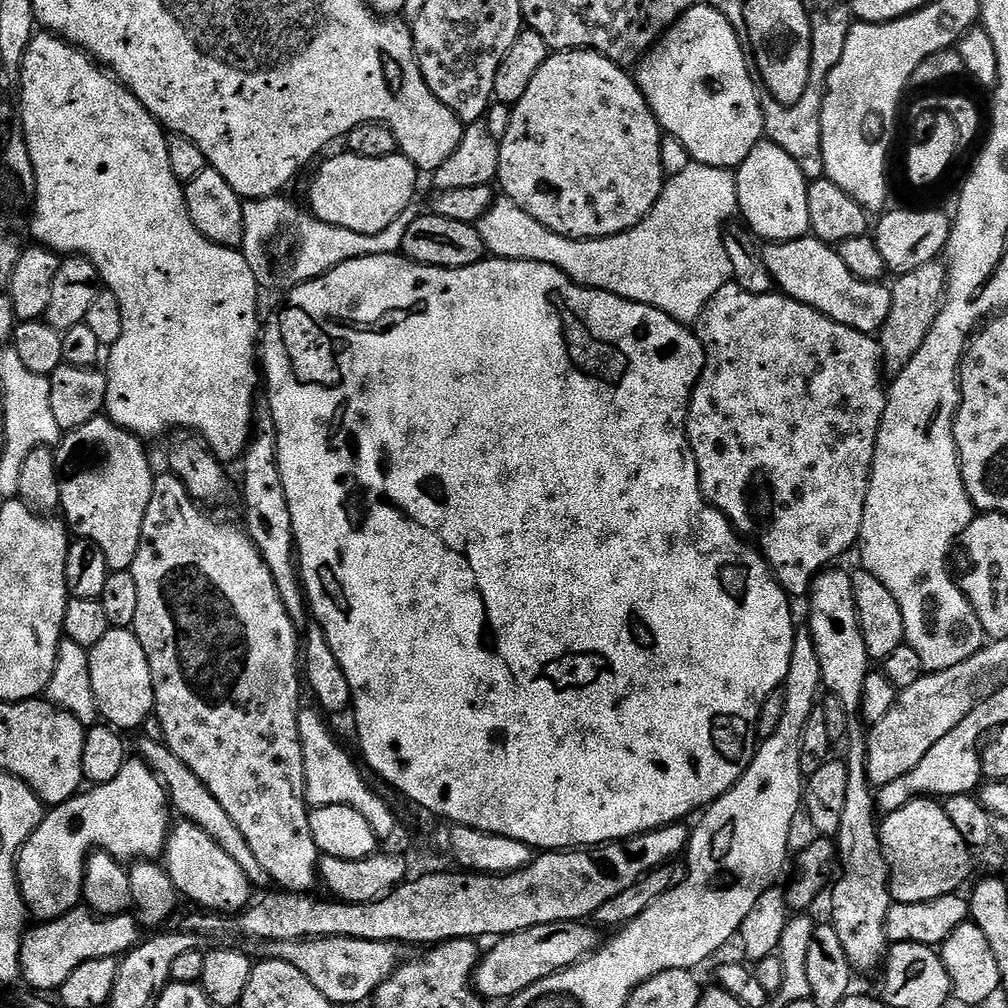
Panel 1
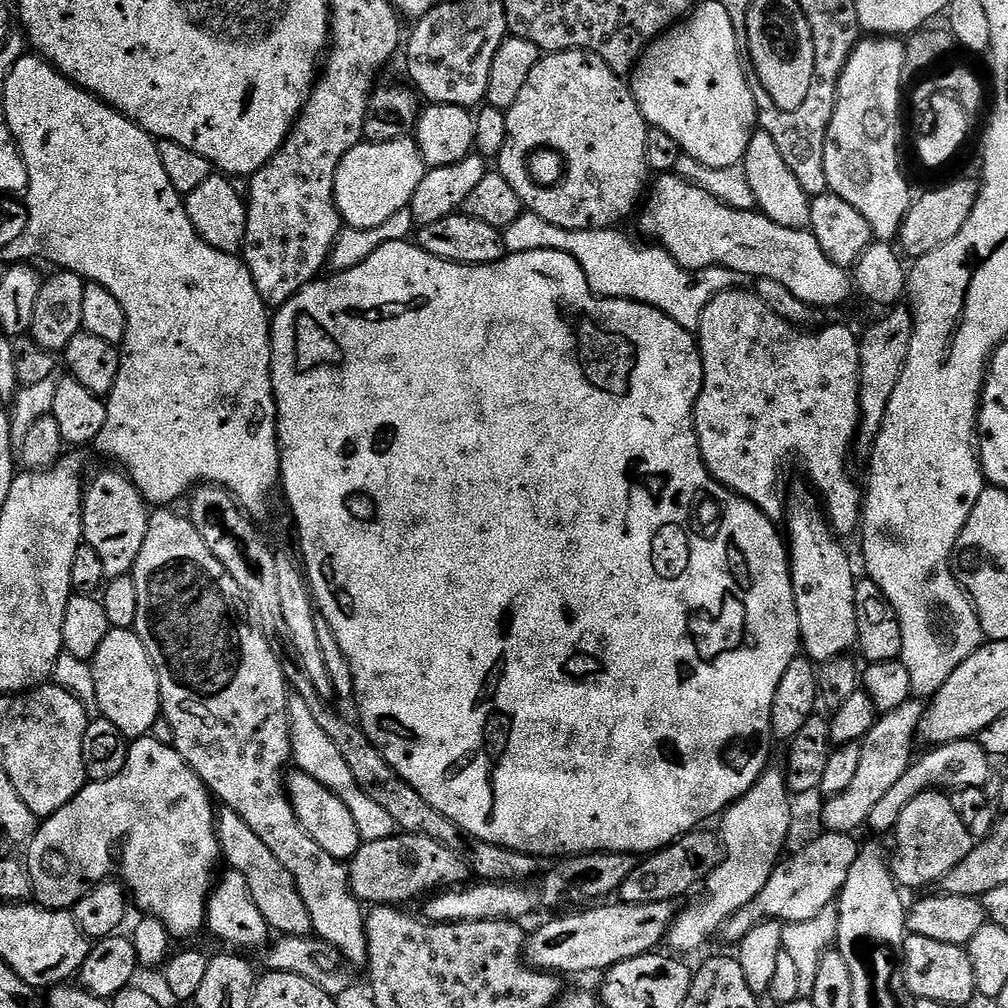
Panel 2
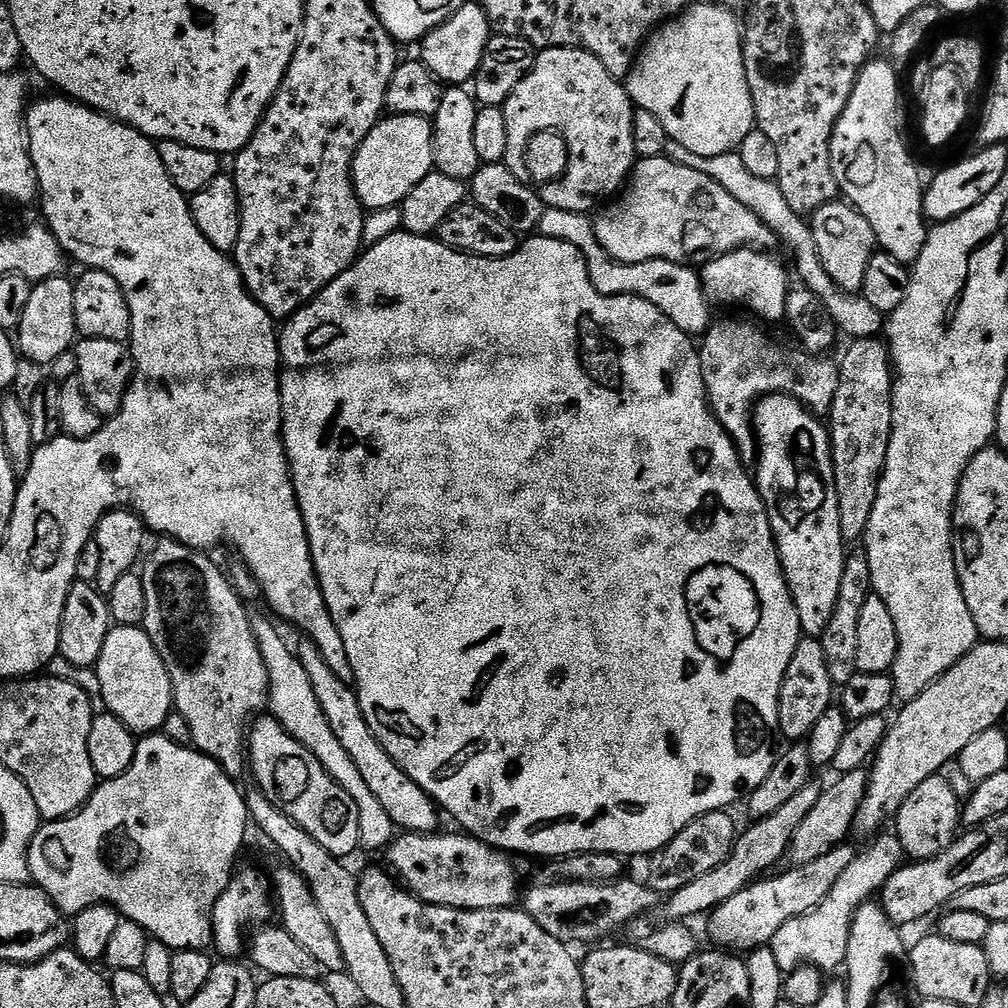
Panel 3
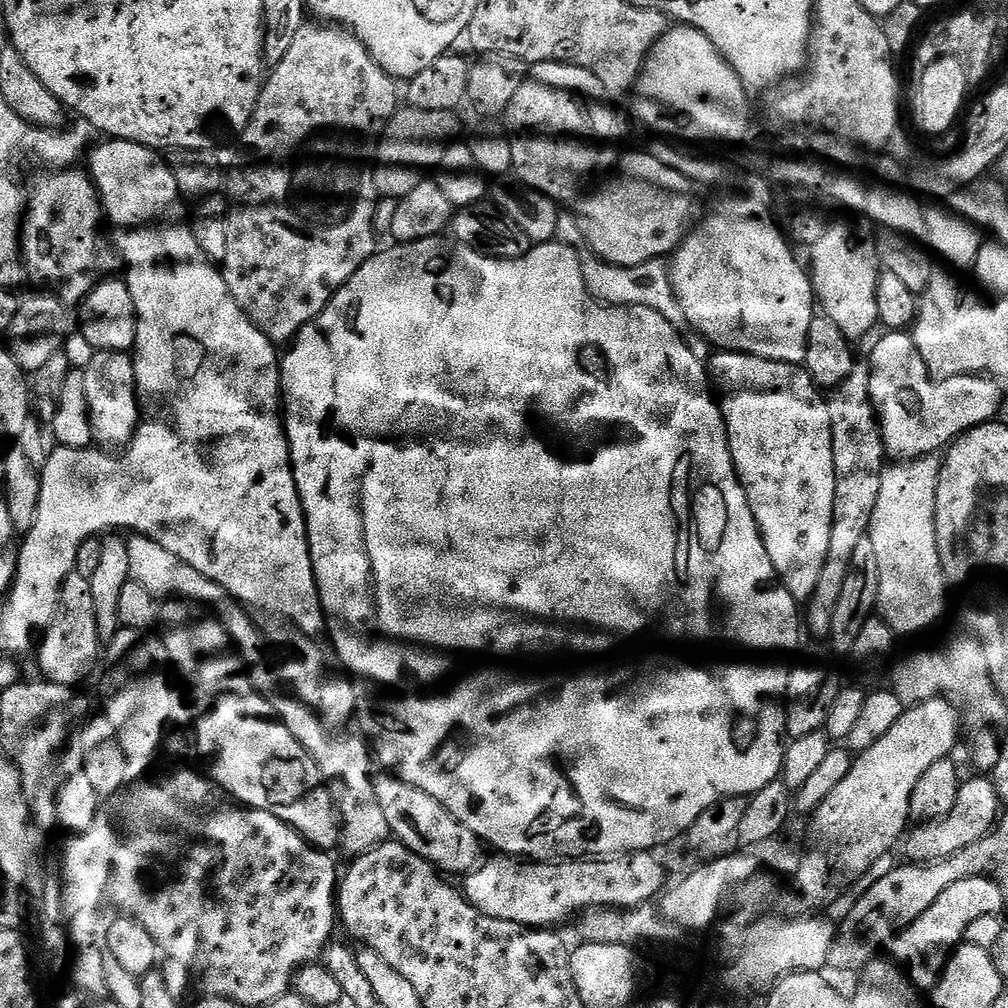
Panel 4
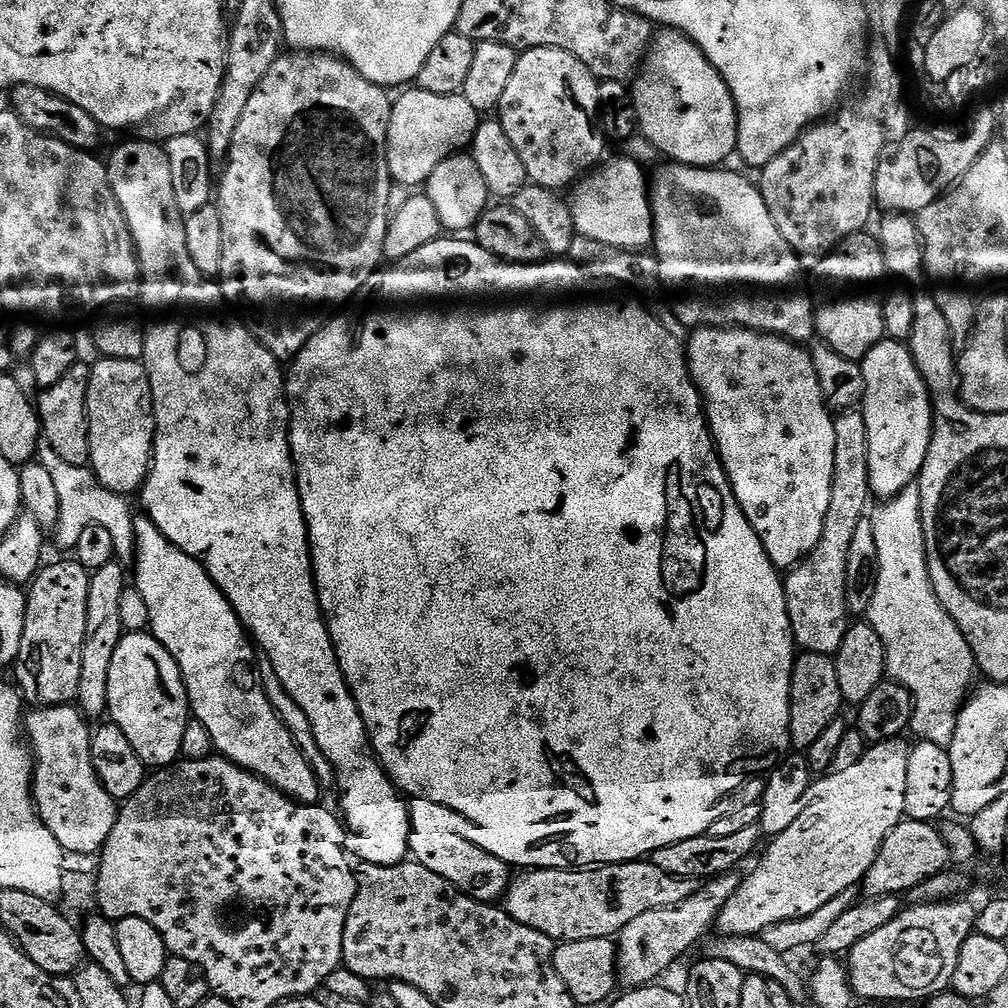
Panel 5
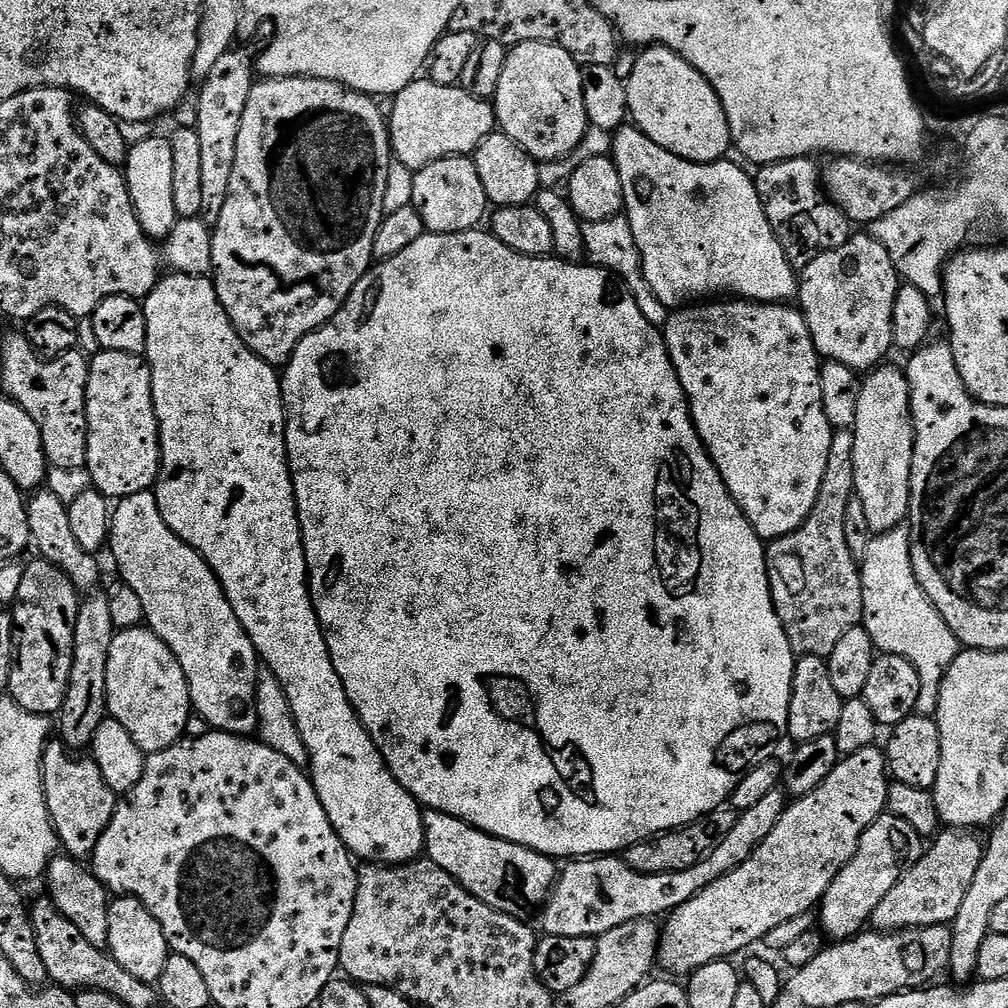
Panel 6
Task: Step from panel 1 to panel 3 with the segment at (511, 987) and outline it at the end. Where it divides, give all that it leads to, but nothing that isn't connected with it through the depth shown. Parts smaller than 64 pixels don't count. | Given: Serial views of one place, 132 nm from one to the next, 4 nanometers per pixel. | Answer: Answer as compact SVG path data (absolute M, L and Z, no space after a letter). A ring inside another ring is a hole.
M809 782L794 794L794 798L787 800L775 814L770 814L766 818L749 823L749 828L739 833L736 837L736 844L732 847L732 852L728 859L724 860L710 874L702 874L702 878L697 878L690 882L690 886L682 886L682 890L671 893L663 905L664 912L668 915L667 919L672 922L688 922L691 916L700 916L711 913L713 909L733 898L739 891L747 887L753 881L758 881L779 860L782 860L788 853L788 847L792 845L794 830L802 826L802 821L810 810L814 810L815 803L818 802L822 788L816 782Z

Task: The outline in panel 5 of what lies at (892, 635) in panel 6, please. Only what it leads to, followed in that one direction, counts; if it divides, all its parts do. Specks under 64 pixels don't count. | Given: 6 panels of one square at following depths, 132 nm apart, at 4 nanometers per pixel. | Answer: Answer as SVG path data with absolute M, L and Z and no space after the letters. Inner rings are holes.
M919 483L908 484L898 495L887 497L877 504L880 505L871 509L870 519L874 526L874 542L878 542L878 574L866 620L872 625L878 638L882 638L888 659L887 675L895 683L903 685L912 696L911 731L916 731L920 740L929 740L934 742L934 746L948 748L954 742L954 730L958 726L960 710L973 687L972 675L977 675L978 672L976 659L962 630L954 622L954 618L950 618L942 602L938 602L938 594L932 585L926 558Z

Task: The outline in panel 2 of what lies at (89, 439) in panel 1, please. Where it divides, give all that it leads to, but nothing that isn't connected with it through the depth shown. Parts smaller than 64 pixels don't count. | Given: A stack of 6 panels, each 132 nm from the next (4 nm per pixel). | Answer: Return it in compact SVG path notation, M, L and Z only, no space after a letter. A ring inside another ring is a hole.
M123 471L100 472L84 489L84 538L102 561L102 570L108 580L131 573L138 554L142 554L142 542L146 542L149 505Z

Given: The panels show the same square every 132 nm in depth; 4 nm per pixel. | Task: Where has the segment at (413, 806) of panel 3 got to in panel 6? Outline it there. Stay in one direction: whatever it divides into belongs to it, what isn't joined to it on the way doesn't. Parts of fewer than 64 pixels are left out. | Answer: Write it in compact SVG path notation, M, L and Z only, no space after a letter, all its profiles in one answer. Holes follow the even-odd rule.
M424 812L424 840L427 859L442 866L474 898L499 912L523 917L527 908L547 904L556 886L558 864L553 857L486 834L445 812Z

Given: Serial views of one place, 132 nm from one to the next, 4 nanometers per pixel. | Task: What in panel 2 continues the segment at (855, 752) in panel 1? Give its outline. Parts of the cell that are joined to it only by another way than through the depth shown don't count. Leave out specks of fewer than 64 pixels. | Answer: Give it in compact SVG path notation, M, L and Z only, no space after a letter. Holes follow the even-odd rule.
M864 844L838 895L840 913L836 935L836 944L850 965L850 972L856 972L856 980L864 980L864 984L868 984L868 976L864 976L864 952L876 948L880 940L886 946L900 948L906 939L906 903L900 895L901 889L886 856L884 860L883 850L876 844Z

